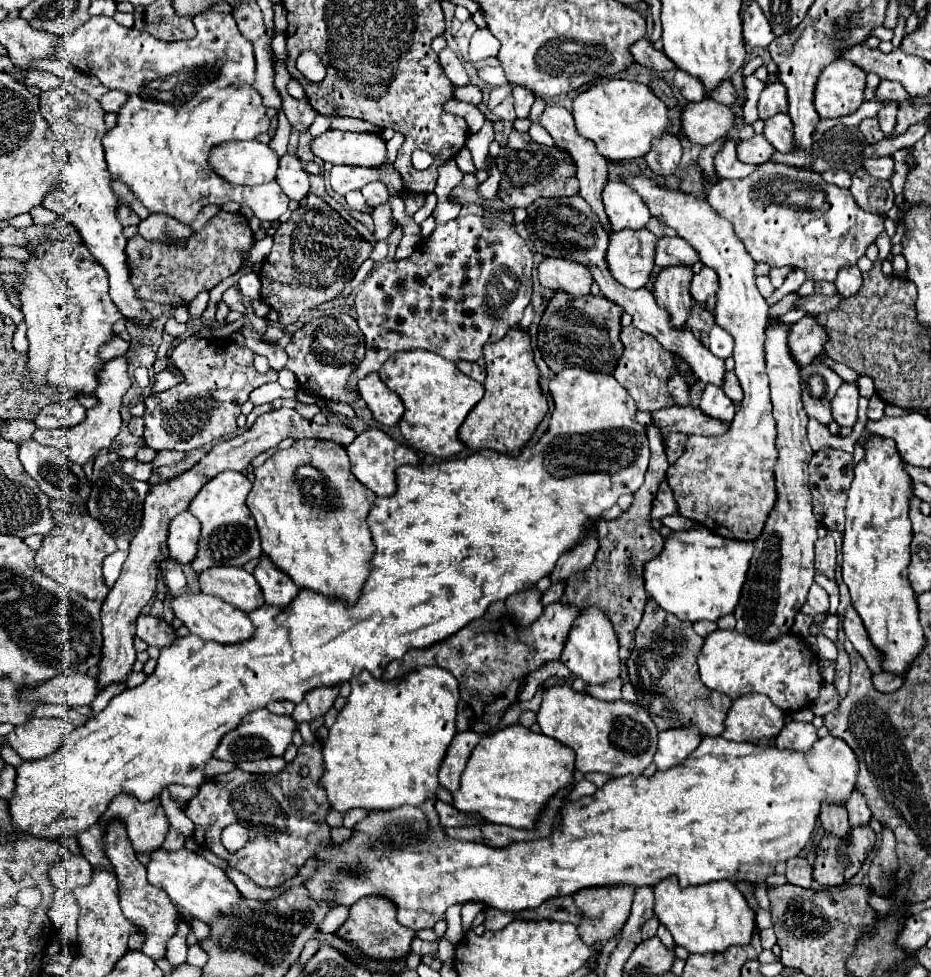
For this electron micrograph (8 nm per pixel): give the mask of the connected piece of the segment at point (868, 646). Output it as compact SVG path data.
M846 607L846 613L842 617L842 627L844 627L844 633L846 637L852 641L854 649L864 657L868 669L872 673L880 673L880 661L882 661L882 655L878 653L878 649L872 645L872 641L868 639L868 633L862 625L862 619L858 617L858 613L854 611L854 607Z

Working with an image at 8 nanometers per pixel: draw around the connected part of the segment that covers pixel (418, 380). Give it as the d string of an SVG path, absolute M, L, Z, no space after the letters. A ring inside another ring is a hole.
M430 351L396 353L380 367L378 375L404 403L400 431L414 451L448 459L464 449L458 441L458 429L484 395L484 387L480 383L460 373L456 363Z

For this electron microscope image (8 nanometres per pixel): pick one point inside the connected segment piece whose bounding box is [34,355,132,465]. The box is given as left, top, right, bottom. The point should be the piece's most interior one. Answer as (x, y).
(102, 424)

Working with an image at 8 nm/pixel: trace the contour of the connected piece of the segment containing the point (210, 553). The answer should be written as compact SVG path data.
M224 471L216 475L212 481L208 481L200 493L192 499L188 511L200 521L200 541L198 541L198 553L192 559L192 569L196 573L202 573L204 569L218 567L218 565L234 565L242 567L250 559L258 559L262 555L260 547L260 535L256 529L256 523L246 507L246 497L252 489L252 483L244 473L238 471Z

